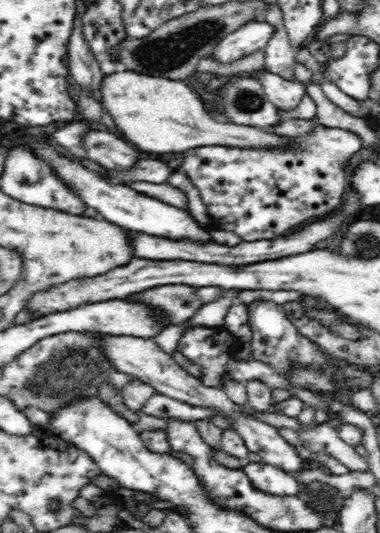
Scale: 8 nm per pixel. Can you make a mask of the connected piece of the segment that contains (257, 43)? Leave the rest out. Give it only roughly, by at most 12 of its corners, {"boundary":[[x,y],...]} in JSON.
{"boundary":[[252,21],[223,37],[211,56],[232,63],[267,47],[275,28]]}

